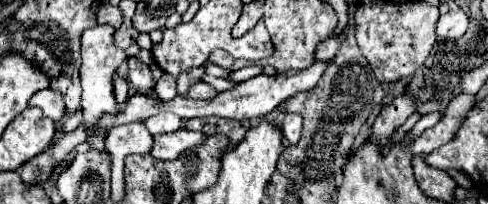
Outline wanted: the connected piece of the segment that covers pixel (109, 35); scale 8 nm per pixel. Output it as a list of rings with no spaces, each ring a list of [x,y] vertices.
[[[95,26],[81,34],[81,70],[79,70],[81,84],[83,84],[81,128],[85,128],[85,130],[97,128],[99,120],[105,114],[119,114],[119,104],[115,102],[115,96],[113,96],[113,74],[127,56],[123,50],[119,50],[113,44],[113,32],[115,32],[115,28],[111,28],[111,26]]]

